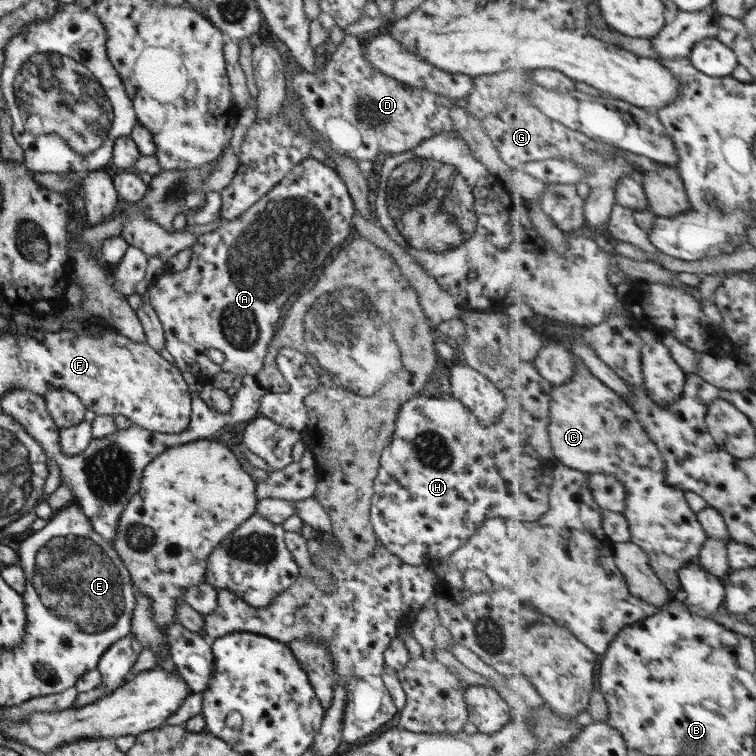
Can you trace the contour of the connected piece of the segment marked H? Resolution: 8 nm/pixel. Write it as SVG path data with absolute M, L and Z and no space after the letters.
M502 383L506 407L493 424L482 425L464 404L447 395L410 398L398 408L389 445L380 451L377 475L372 482L369 518L378 545L411 566L448 557L488 518L535 522L550 510L552 460L545 460L528 441L525 411Z

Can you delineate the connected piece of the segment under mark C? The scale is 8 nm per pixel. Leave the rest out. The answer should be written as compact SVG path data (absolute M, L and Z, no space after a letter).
M573 353L573 356L576 366L573 378L568 383L556 386L550 400L548 432L555 452L555 461L587 474L615 475L624 482L629 498L627 510L623 513L630 526L631 541L647 552L653 571L664 582L671 598L679 599L682 590L679 571L699 559L704 544L710 539L708 532L705 532L697 513L690 508L686 492L668 483L667 463L663 460L657 444L649 438L649 433L645 432L645 425L637 416L635 408L620 393L596 377L578 354Z

